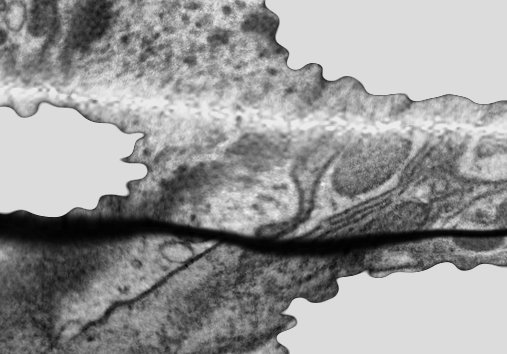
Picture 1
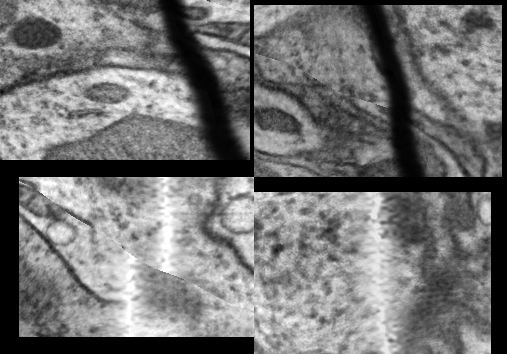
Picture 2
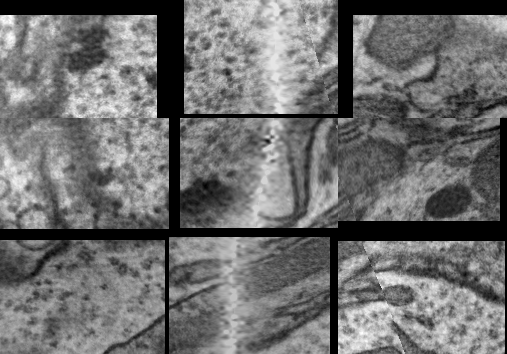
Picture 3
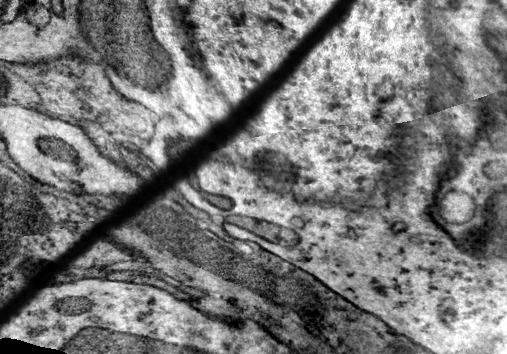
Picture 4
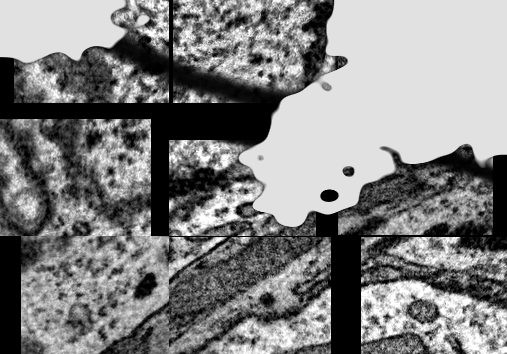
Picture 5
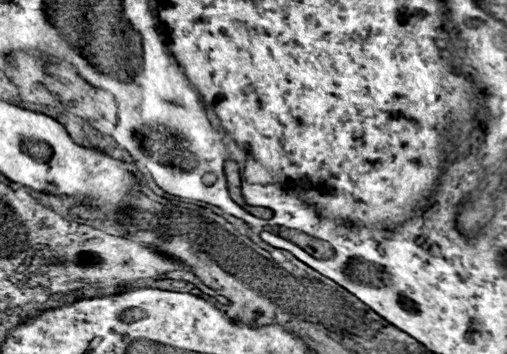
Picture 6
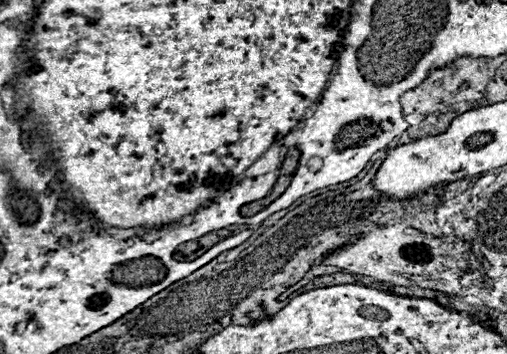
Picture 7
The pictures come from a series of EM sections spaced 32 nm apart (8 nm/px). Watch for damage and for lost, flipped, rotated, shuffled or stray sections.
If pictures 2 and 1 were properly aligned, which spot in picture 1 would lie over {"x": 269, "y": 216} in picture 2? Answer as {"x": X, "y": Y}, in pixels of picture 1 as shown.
{"x": 202, "y": 30}

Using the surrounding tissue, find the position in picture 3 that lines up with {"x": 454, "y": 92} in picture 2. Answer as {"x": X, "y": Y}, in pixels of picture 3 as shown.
{"x": 306, "y": 78}

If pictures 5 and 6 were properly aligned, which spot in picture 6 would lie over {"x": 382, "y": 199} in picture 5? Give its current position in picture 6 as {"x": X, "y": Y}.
{"x": 146, "y": 227}

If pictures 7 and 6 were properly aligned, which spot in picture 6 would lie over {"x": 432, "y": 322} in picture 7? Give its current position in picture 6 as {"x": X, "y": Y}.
{"x": 81, "y": 320}

